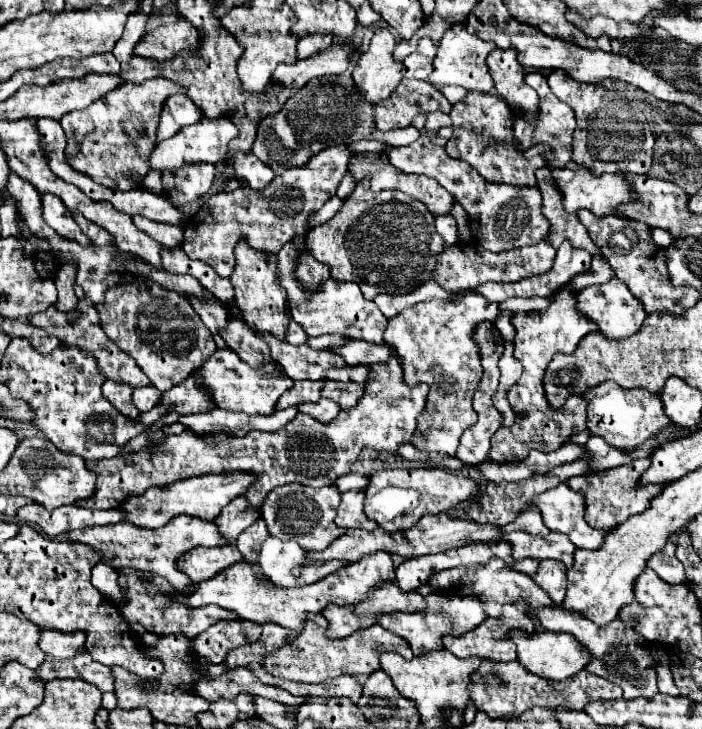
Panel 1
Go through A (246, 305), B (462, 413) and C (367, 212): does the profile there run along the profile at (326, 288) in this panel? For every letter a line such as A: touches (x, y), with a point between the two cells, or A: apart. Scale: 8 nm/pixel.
A: touches (282, 289)
B: touches (385, 329)
C: touches (355, 284)

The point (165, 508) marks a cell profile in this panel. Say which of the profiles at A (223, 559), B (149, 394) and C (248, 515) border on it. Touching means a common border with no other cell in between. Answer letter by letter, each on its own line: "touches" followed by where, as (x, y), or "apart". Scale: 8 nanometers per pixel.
A: apart
B: apart
C: touches (227, 504)

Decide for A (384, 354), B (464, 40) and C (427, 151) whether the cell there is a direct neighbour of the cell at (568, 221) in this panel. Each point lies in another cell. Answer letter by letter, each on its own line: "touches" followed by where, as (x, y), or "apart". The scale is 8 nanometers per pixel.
A: apart
B: apart
C: touches (543, 211)

